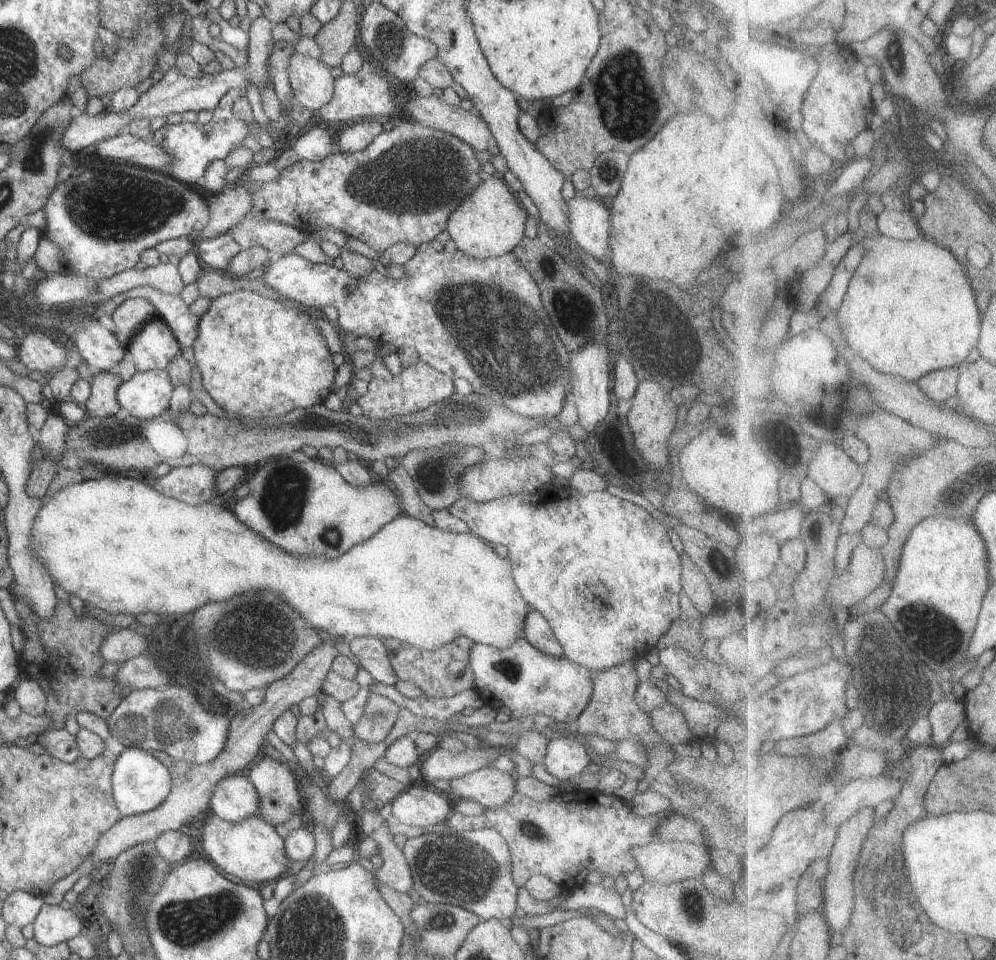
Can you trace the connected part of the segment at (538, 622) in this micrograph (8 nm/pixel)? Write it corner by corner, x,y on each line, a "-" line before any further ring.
536,609
528,611
523,636
536,647
536,650
559,659
564,658
565,652
562,645
554,636
550,623
540,611

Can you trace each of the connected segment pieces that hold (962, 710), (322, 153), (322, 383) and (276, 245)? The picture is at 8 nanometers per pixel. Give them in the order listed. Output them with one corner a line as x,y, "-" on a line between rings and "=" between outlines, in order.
948,698
937,702
928,718
933,724
933,742
938,747
953,740
953,734
967,717
968,708
965,699
958,702
=
323,126
310,128
309,132
298,139
287,141
287,144
293,147
300,159
312,162
326,158
334,150
332,138
=
243,286
238,291
230,294
220,295
213,300
208,311
199,319
199,336
193,344
193,355
196,359
196,368
201,374
201,385
204,390
212,397
212,400
220,408
223,408
227,413
238,416
250,416
252,420
260,420
260,418
268,418
272,416
275,421
279,421
286,413
294,410
294,408
310,408
314,404
320,404
331,393
333,382
337,373
337,367
332,361
332,353
328,349
324,338
318,333
317,328
312,324
312,319
304,308
298,307
296,304
287,302
279,298
265,298
253,291
248,291
=
247,214
238,224
238,228
230,230
238,246
244,250
250,247
262,247
268,252
276,250
289,255
299,244
306,242
306,232
297,231
291,226
276,221
256,221
252,214

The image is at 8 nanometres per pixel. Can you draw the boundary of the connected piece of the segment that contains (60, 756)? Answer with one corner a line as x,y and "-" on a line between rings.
52,729
37,735
37,742
46,748
48,755
55,759
71,763
81,756
76,737
66,729

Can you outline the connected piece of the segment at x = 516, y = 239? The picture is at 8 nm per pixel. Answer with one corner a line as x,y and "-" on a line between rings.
485,173
482,178
482,182
453,210
445,230
448,231
460,252
477,259
489,259
513,252
525,237
524,225
529,214
501,175

